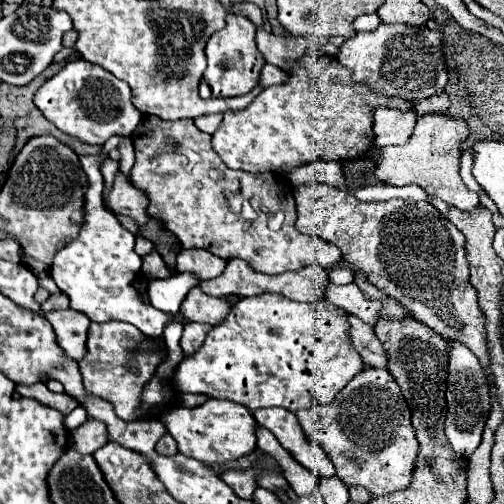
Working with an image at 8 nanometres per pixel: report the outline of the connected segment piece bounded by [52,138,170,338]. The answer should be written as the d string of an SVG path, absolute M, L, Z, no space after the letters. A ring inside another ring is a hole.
M110 138L96 156L80 156L80 164L88 176L88 190L84 196L84 222L80 234L58 250L52 262L52 278L58 288L70 298L70 308L86 314L92 322L120 320L134 324L142 334L160 338L170 316L148 304L136 290L134 282L142 274L142 258L134 252L134 234L126 230L120 220L104 206L104 176L100 166L108 152L120 144L122 138Z

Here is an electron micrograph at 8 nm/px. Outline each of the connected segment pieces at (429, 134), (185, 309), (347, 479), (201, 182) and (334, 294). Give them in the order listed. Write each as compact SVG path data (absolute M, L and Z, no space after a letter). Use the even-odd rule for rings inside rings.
M440 112L424 114L416 120L414 134L404 146L382 148L382 160L378 162L374 174L386 184L416 184L450 206L456 206L460 210L472 210L480 204L480 198L476 192L468 190L460 178L460 146L468 136L470 128L462 118L454 118Z
M196 286L188 292L186 300L180 306L180 312L188 322L206 322L216 326L228 316L230 308L232 304L228 304L224 298L212 298Z
M366 368L336 394L332 404L298 410L296 416L304 432L320 442L344 484L360 484L374 496L384 496L410 484L418 440L410 424L410 408L388 370Z
M152 116L152 118L144 118L140 122L140 126L132 132L132 142L136 148L136 162L132 166L130 178L132 178L134 186L140 186L140 188L144 188L146 194L150 194L148 214L152 214L154 218L160 218L172 230L172 234L178 236L178 240L182 242L184 248L204 248L224 260L240 256L240 258L248 260L256 272L264 272L264 274L282 274L288 270L300 270L310 264L328 268L330 264L336 264L342 258L342 252L336 250L334 244L296 230L294 224L296 224L298 216L296 216L296 208L294 208L292 186L288 188L286 176L282 176L282 174L254 176L254 174L246 174L246 172L238 172L238 170L228 170L228 166L224 166L224 162L220 162L220 156L212 150L210 138L212 138L210 134L196 128L192 118L166 122L158 116ZM168 154L180 154L182 158L168 160ZM244 200L250 200L252 208L258 212L258 218L254 222L236 220L240 218L236 215L241 212ZM262 208L268 208L270 214L274 214L278 210L282 210L286 214L286 220L278 232L268 228L268 214L264 214Z
M328 284L326 286L326 298L328 304L336 306L336 308L344 308L350 314L358 316L360 320L364 320L366 324L374 326L380 318L380 310L382 310L382 302L380 300L370 300L366 294L362 294L358 290L356 284L346 284L346 286L336 286L336 284Z

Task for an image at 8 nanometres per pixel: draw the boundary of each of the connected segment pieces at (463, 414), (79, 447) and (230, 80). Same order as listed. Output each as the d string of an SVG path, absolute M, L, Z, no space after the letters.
M448 342L448 380L446 380L446 404L448 404L448 414L446 414L446 436L452 444L452 448L458 454L470 456L478 444L480 436L486 424L486 418L490 414L490 384L486 378L484 368L480 366L476 354L460 342Z
M88 418L80 428L70 432L70 448L80 454L94 454L108 442L108 430L104 422Z
M228 12L226 26L222 30L218 30L208 40L208 44L206 44L208 68L204 72L204 80L212 88L214 98L244 96L258 84L258 76L260 76L260 68L264 64L264 58L256 48L254 34L256 34L256 28L248 18L234 14L234 12Z

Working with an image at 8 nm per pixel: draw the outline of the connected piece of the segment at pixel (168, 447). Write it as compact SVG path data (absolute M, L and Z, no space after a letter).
M166 432L166 434L158 440L156 450L160 450L160 454L176 454L176 452L178 452L178 450L176 450L176 440Z

